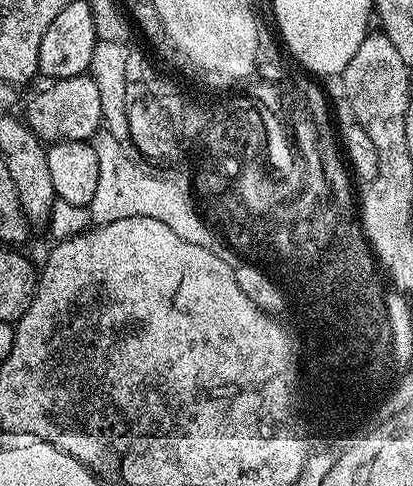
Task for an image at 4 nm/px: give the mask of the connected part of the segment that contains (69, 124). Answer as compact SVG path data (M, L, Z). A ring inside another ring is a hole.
M85 74L57 79L47 86L51 87L45 88L40 95L33 96L27 107L25 122L33 134L47 145L60 141L82 143L94 140L104 126L97 81L90 74Z

